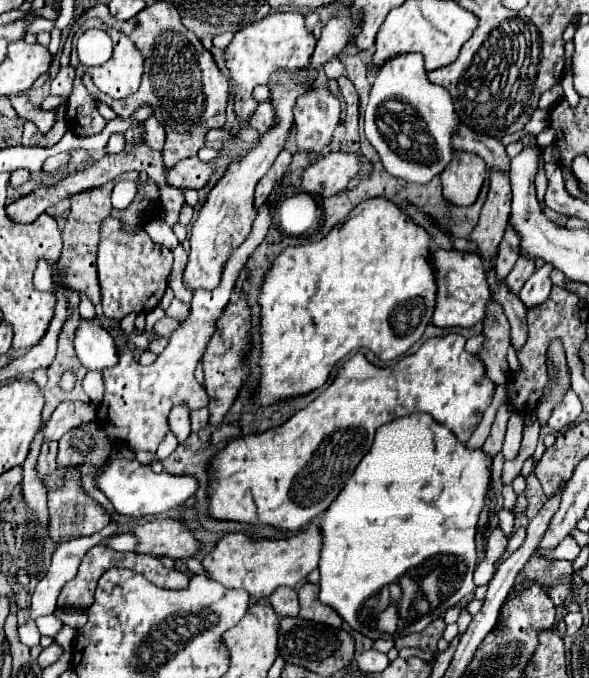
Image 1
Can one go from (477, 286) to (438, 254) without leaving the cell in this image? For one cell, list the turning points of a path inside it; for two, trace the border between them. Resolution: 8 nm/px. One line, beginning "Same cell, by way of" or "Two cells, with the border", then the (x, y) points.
Same cell, by way of (468, 276)

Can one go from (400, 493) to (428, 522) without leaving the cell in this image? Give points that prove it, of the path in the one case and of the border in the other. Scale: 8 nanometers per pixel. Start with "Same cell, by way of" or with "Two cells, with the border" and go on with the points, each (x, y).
Same cell, by way of (414, 506)

